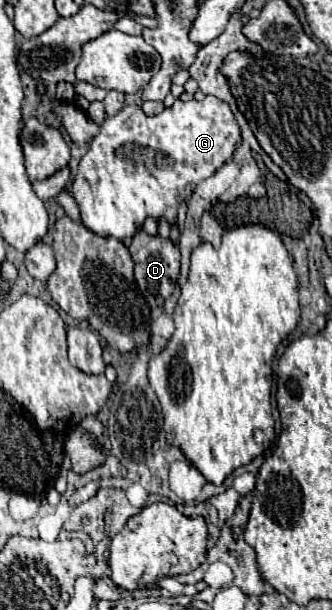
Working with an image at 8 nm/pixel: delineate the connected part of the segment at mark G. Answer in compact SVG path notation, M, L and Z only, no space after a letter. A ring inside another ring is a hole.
M207 95L203 101L175 99L173 107L163 109L153 117L147 117L137 105L123 107L117 115L107 117L101 123L101 131L91 141L89 153L85 153L85 157L81 159L77 175L73 179L71 195L81 211L83 225L101 237L115 237L119 241L131 239L149 215L155 219L165 217L173 225L181 199L189 197L201 181L211 177L227 161L227 157L231 159L239 139L239 127L229 105L213 95Z

